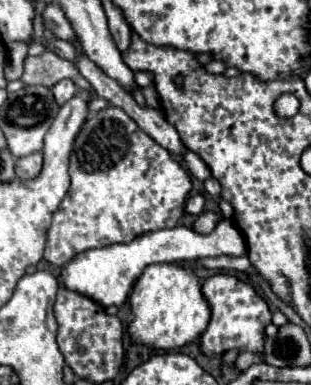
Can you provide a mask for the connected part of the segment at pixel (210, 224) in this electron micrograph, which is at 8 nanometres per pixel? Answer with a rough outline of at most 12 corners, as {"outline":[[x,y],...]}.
{"outline":[[203,211],[193,229],[211,233],[219,221],[219,213]]}

